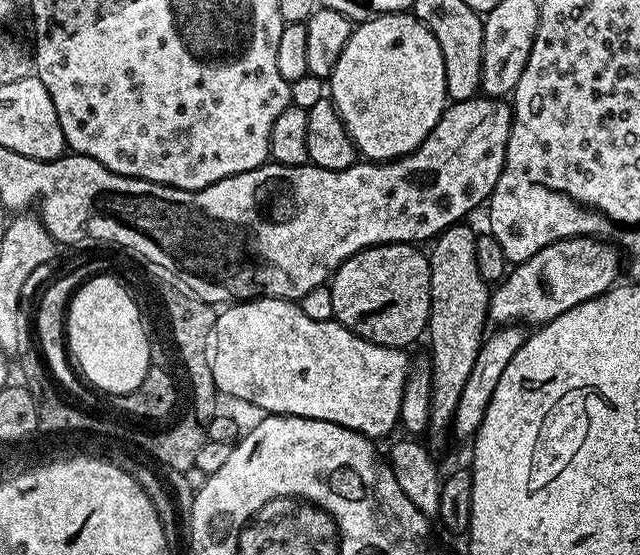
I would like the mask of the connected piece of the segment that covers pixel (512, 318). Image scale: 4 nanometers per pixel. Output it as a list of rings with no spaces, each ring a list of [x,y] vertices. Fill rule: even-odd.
[[[592,236],[557,240],[516,265],[492,289],[489,320],[497,326],[540,326],[591,298],[602,296],[618,283],[620,272],[622,275],[623,260],[614,245]]]

